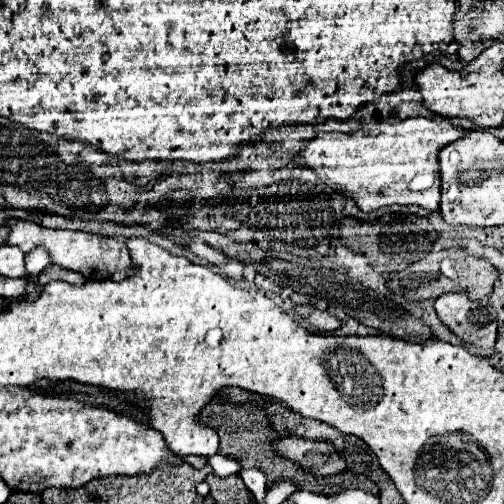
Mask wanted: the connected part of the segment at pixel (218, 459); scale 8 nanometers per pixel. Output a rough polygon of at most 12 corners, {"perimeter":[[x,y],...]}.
{"perimeter":[[211,456],[207,466],[215,476],[239,472],[237,460]]}

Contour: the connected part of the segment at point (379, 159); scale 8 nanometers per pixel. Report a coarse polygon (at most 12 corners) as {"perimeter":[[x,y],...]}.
{"perimeter":[[441,118],[319,132],[295,162],[363,212],[439,208]]}

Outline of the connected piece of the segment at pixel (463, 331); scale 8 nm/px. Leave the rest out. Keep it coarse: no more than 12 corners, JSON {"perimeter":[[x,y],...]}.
{"perimeter":[[465,294],[435,300],[441,322],[465,344],[491,350],[497,314]]}

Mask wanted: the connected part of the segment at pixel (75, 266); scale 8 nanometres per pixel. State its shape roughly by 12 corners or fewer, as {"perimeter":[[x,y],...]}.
{"perimeter":[[7,220],[7,244],[45,248],[87,280],[135,270],[127,244]]}

